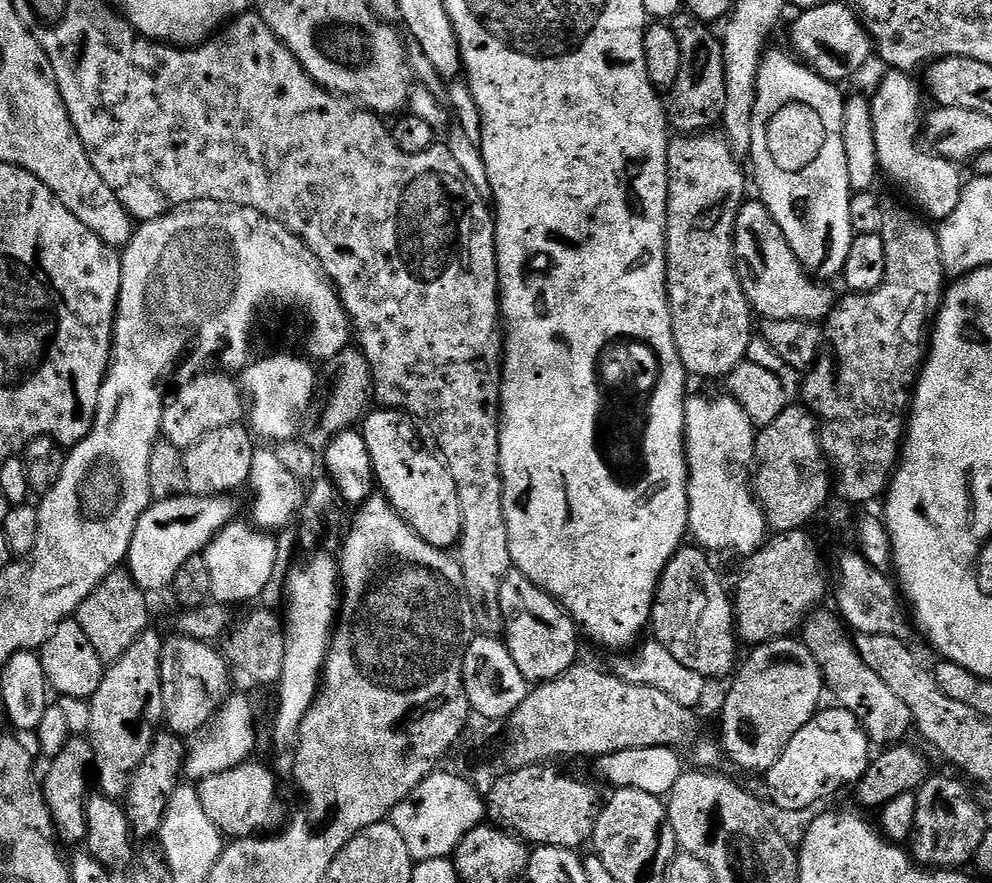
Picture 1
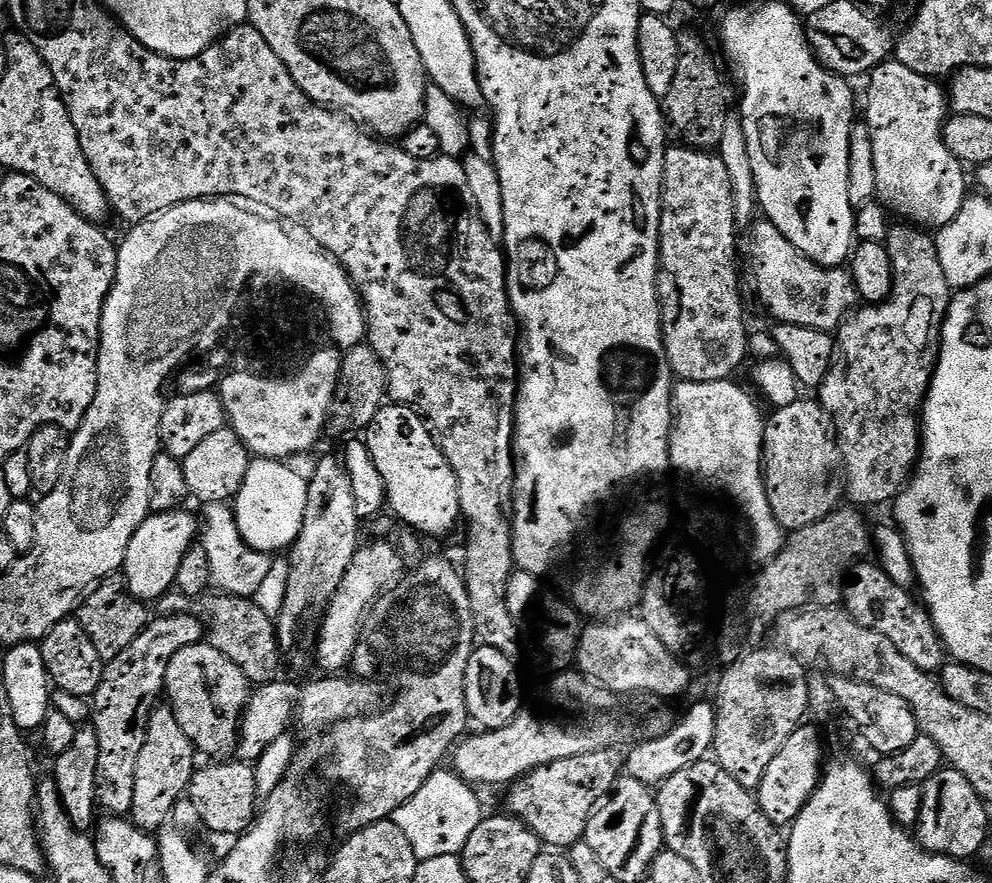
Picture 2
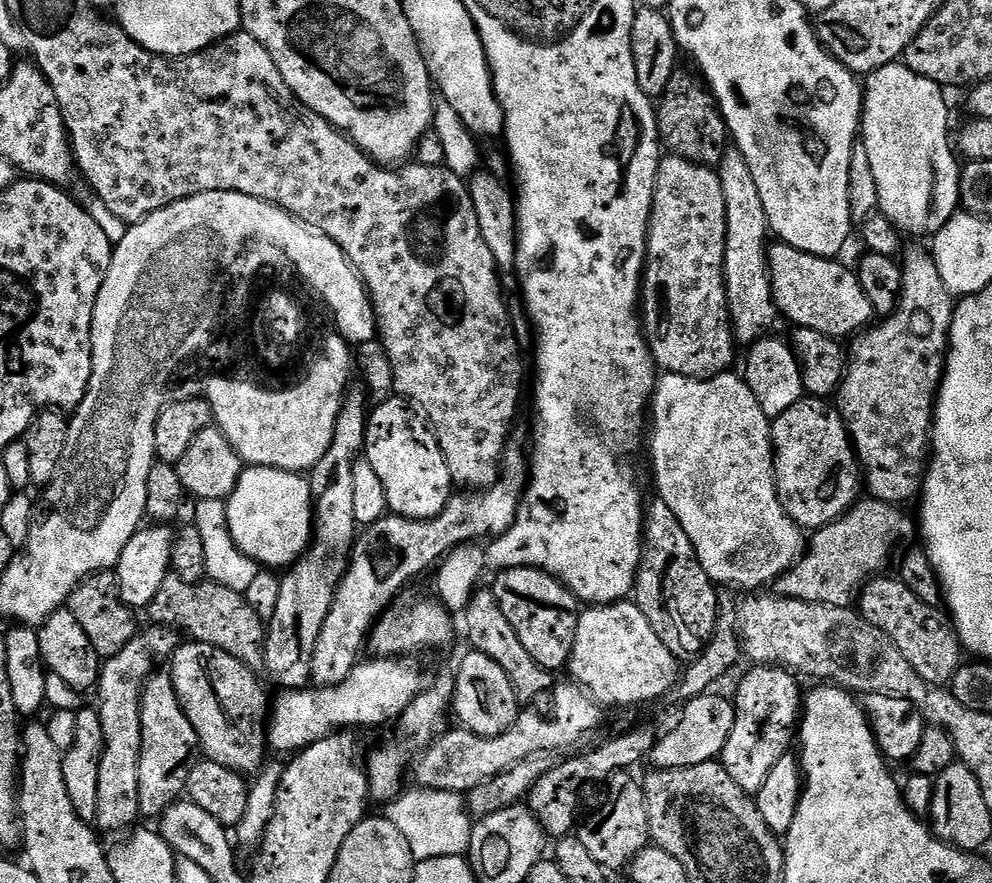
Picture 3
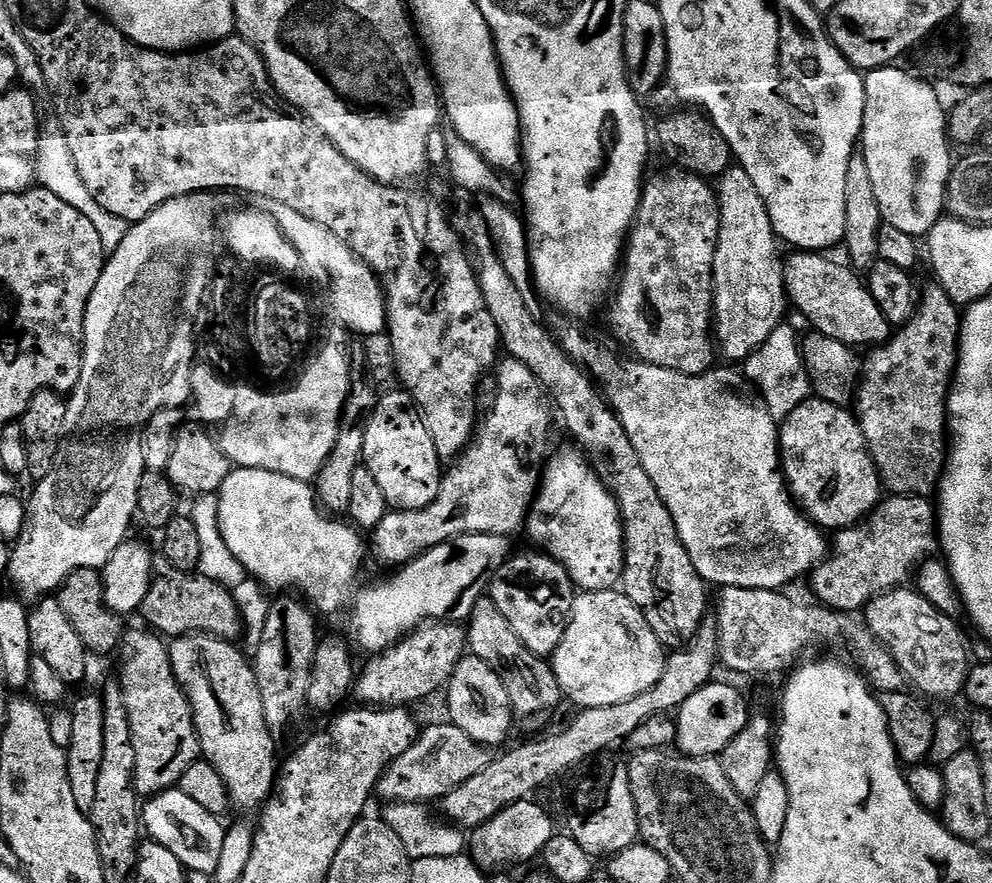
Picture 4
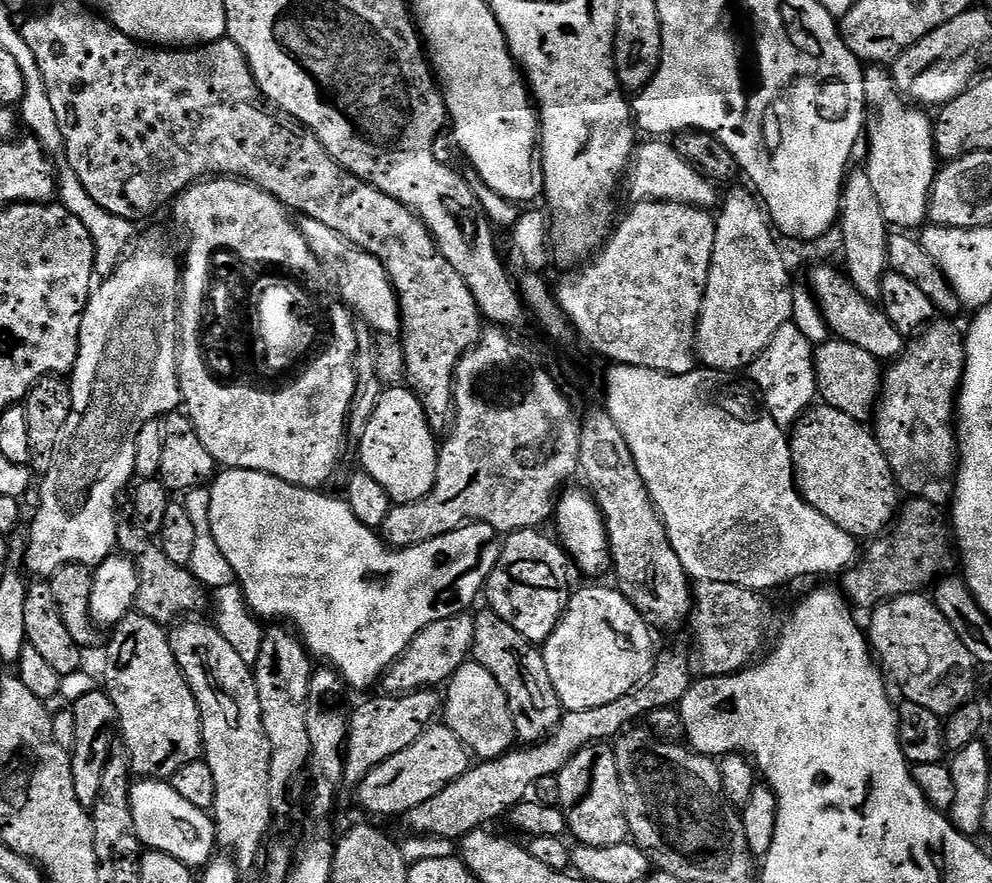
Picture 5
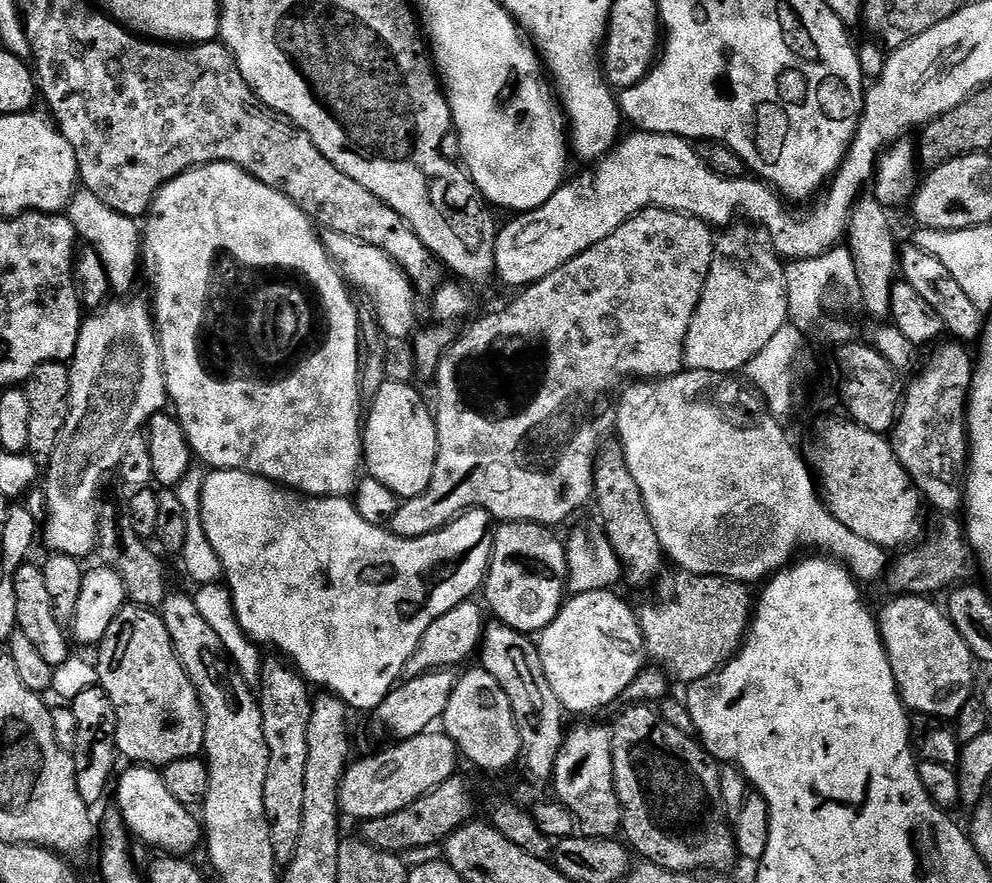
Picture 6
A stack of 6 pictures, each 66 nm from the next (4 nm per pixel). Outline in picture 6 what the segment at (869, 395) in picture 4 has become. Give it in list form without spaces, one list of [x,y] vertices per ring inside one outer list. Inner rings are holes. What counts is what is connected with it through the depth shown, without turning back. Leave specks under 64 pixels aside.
[[[951,338],[937,343],[931,349],[932,357],[915,373],[916,381],[905,387],[902,392],[900,415],[890,433],[890,443],[898,462],[912,479],[912,484],[920,491],[921,497],[928,500],[944,514],[956,514],[961,511],[964,502],[964,486],[966,469],[970,459],[968,428],[966,425],[966,409],[968,407],[968,391],[972,388],[974,356],[967,352],[963,343]]]

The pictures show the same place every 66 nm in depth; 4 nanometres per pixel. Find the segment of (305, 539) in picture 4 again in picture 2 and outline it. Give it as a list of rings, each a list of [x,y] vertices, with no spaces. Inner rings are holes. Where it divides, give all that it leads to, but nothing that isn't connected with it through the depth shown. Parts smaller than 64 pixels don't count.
[[[253,459],[246,470],[246,482],[242,482],[242,490],[236,495],[234,511],[238,530],[244,541],[259,552],[280,554],[291,549],[302,530],[308,482],[290,465],[283,460]]]

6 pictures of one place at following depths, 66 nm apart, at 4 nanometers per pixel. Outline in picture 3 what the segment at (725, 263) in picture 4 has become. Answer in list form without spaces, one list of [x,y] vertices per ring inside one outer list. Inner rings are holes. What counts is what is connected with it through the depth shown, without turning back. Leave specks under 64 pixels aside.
[[[735,146],[729,147],[718,165],[722,192],[726,194],[726,254],[724,255],[724,285],[728,295],[728,314],[732,318],[732,330],[741,345],[751,346],[757,340],[767,337],[771,326],[778,320],[776,302],[772,293],[772,279],[768,273],[768,249],[770,247],[770,229],[766,218],[766,206],[762,206],[762,194],[754,183],[754,174],[746,166],[746,158]]]

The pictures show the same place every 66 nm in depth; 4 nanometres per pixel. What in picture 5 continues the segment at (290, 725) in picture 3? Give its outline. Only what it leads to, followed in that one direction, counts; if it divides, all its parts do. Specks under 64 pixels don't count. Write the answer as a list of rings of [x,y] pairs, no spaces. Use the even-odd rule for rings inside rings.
[[[461,614],[442,618],[426,626],[426,630],[416,635],[414,642],[410,642],[408,649],[384,673],[383,691],[389,696],[405,696],[408,692],[417,692],[423,688],[435,689],[437,686],[447,685],[453,674],[461,666],[469,663],[473,642],[474,619],[471,615]]]

